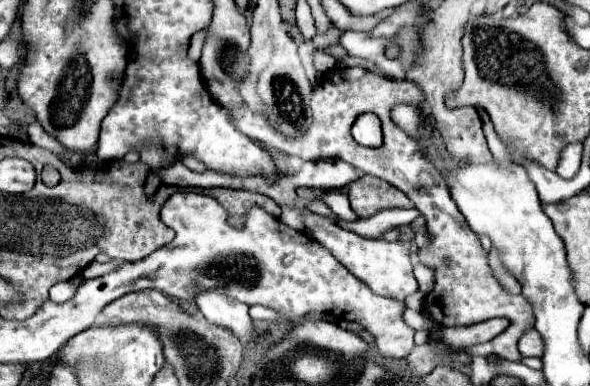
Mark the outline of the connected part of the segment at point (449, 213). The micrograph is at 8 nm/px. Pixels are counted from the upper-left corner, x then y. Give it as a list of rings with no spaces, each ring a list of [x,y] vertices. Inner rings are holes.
[[[335,68],[327,72],[311,90],[311,108],[313,108],[313,124],[311,128],[297,138],[287,138],[279,130],[275,130],[265,114],[253,112],[247,104],[243,108],[229,108],[233,114],[233,122],[237,128],[259,142],[265,142],[271,148],[277,148],[285,154],[295,154],[303,160],[343,160],[347,164],[353,164],[363,174],[377,176],[401,192],[407,194],[409,200],[417,206],[417,210],[427,220],[427,246],[419,250],[419,262],[433,270],[435,286],[425,296],[425,314],[441,324],[441,326],[471,326],[489,318],[503,316],[511,324],[505,332],[501,332],[501,338],[475,344],[469,348],[461,348],[469,356],[489,356],[499,354],[505,360],[519,362],[521,354],[517,350],[517,342],[523,336],[525,330],[535,326],[535,316],[531,310],[531,304],[519,294],[513,296],[505,292],[505,288],[497,282],[493,276],[493,270],[487,262],[487,252],[483,250],[477,234],[465,224],[465,218],[461,216],[459,208],[453,204],[453,198],[449,196],[449,190],[445,188],[445,180],[441,180],[441,174],[423,160],[417,142],[409,140],[401,128],[397,128],[391,118],[389,110],[393,104],[399,102],[413,102],[423,104],[423,94],[417,88],[415,82],[409,80],[385,80],[373,72],[367,72],[363,68]],[[361,112],[373,112],[379,116],[383,124],[383,144],[379,148],[367,148],[359,146],[351,136],[351,126],[355,118]],[[441,308],[441,316],[439,316]]]

